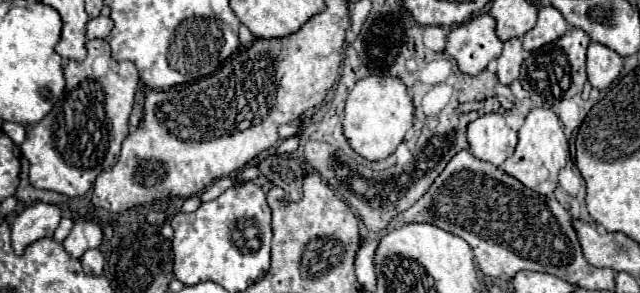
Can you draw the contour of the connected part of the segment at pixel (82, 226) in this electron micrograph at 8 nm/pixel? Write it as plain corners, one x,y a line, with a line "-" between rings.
78,219
62,245
72,257
80,259
86,249
100,247
100,243
102,243
100,225
96,221
92,221
92,219

